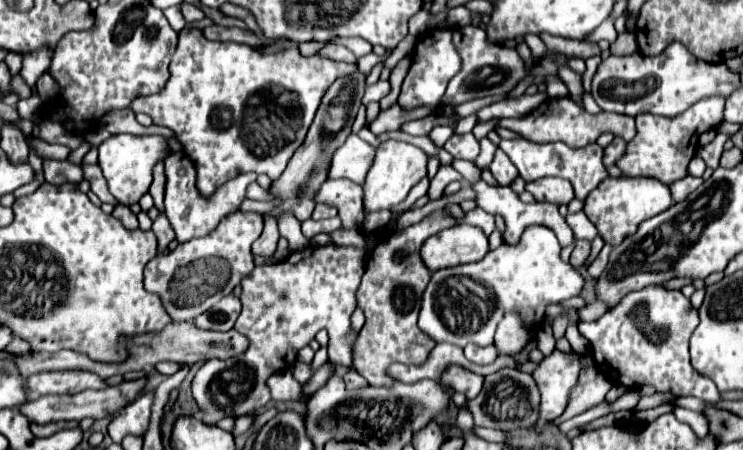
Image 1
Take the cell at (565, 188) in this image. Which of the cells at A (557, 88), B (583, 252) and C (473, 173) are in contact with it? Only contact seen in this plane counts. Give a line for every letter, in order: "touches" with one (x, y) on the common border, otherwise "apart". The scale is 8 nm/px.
A: apart
B: apart
C: apart

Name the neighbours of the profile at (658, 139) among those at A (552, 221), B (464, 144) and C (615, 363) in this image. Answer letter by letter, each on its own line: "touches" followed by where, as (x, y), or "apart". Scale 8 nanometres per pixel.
A: apart
B: apart
C: apart

